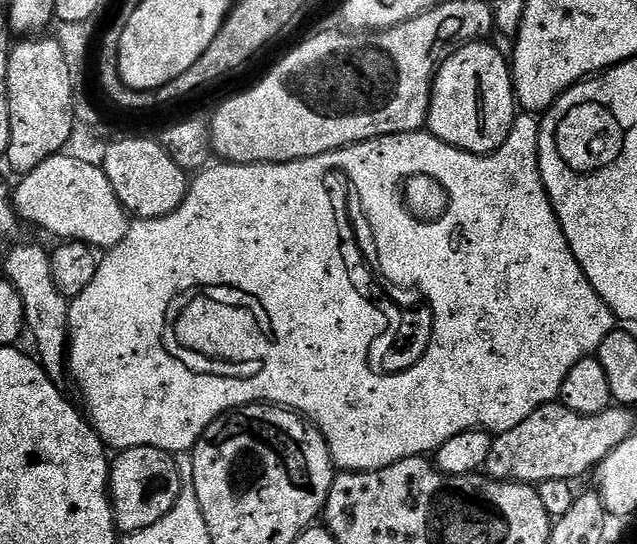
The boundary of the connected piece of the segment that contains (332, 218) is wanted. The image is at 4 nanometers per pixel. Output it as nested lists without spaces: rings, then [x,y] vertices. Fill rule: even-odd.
[[[518,115],[517,119],[513,122],[512,130],[509,131],[509,136],[503,142],[503,146],[497,149],[496,152],[490,152],[488,156],[477,156],[474,152],[461,152],[455,146],[444,144],[444,142],[432,136],[427,130],[422,130],[419,132],[404,132],[394,136],[380,136],[362,144],[353,144],[350,148],[340,148],[334,152],[319,154],[311,158],[292,160],[286,164],[230,164],[228,162],[217,162],[217,165],[214,163],[212,166],[196,173],[188,185],[183,202],[171,214],[167,214],[163,218],[151,218],[150,220],[137,218],[130,223],[123,242],[119,242],[114,248],[108,249],[100,257],[95,278],[91,278],[91,286],[87,286],[87,290],[83,290],[83,294],[72,297],[69,305],[67,372],[70,377],[73,375],[73,380],[77,383],[78,390],[81,391],[82,401],[80,400],[80,403],[83,405],[84,415],[89,423],[93,425],[93,429],[97,431],[106,449],[120,450],[123,448],[134,448],[135,446],[151,446],[170,454],[185,454],[199,443],[202,434],[220,416],[224,416],[225,413],[231,412],[235,408],[244,408],[246,404],[267,403],[278,408],[288,408],[300,414],[308,423],[312,424],[321,433],[321,437],[328,442],[329,453],[334,465],[338,469],[346,472],[370,472],[371,470],[383,470],[383,466],[391,466],[403,458],[429,456],[436,453],[437,448],[443,446],[443,442],[455,438],[455,434],[463,434],[468,428],[480,428],[490,434],[506,432],[515,426],[519,426],[519,422],[523,422],[523,418],[531,418],[531,414],[535,414],[535,410],[539,410],[544,404],[554,403],[561,395],[563,378],[567,378],[567,374],[571,372],[571,366],[575,366],[575,362],[579,362],[584,356],[594,355],[597,347],[603,342],[603,338],[607,338],[607,334],[611,334],[618,327],[619,321],[607,306],[607,302],[603,302],[603,298],[599,298],[599,294],[591,286],[591,282],[587,282],[587,274],[583,274],[575,254],[571,254],[571,246],[559,226],[557,215],[553,212],[553,207],[549,201],[547,190],[543,186],[543,178],[539,170],[539,158],[537,155],[539,154],[540,129],[541,126],[536,115]],[[415,174],[428,174],[428,176],[435,178],[436,181],[440,181],[440,185],[446,190],[446,200],[449,205],[448,216],[445,216],[445,221],[433,225],[433,228],[417,228],[417,232],[421,232],[421,248],[433,248],[433,292],[437,292],[437,268],[441,268],[441,264],[449,264],[449,260],[453,260],[453,256],[457,256],[457,264],[473,264],[473,252],[477,252],[477,296],[433,296],[433,300],[429,301],[421,294],[419,288],[413,288],[413,292],[409,296],[409,302],[403,300],[403,302],[397,304],[397,302],[393,302],[391,298],[387,298],[383,294],[375,294],[375,286],[373,286],[375,284],[373,257],[370,249],[367,249],[367,242],[365,242],[369,235],[370,221],[367,219],[367,211],[365,210],[353,208],[349,212],[349,184],[355,191],[365,194],[365,200],[369,203],[369,206],[374,206],[375,211],[382,215],[383,225],[393,224],[393,216],[405,216],[406,204],[401,199],[402,184],[408,178],[414,177]]]

